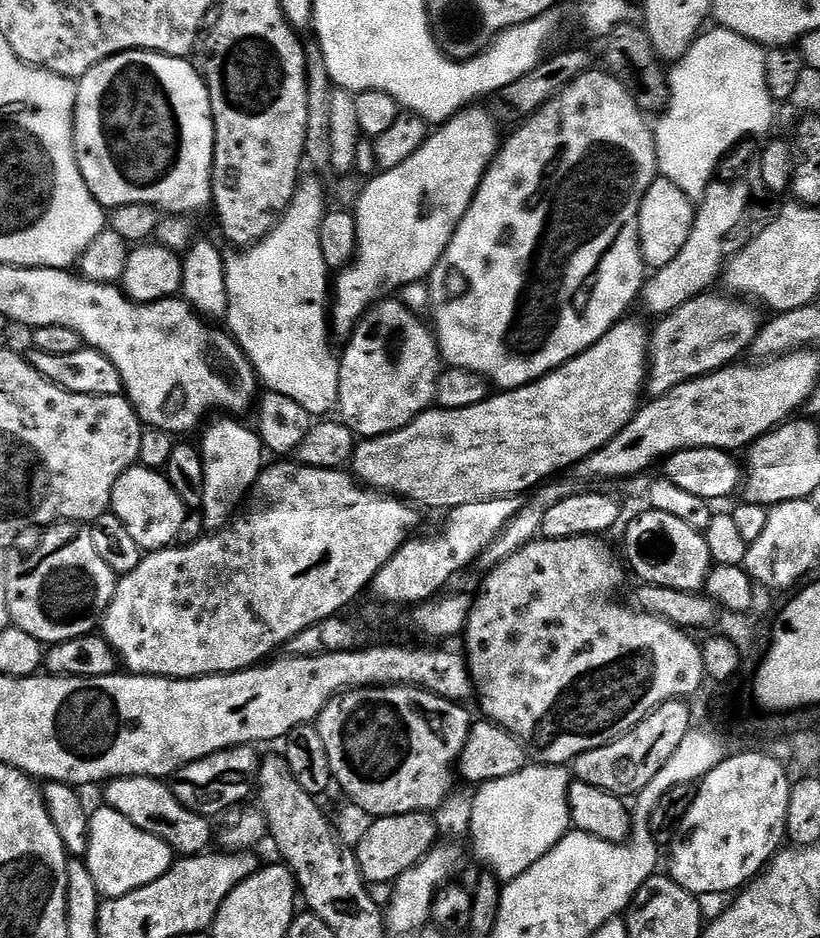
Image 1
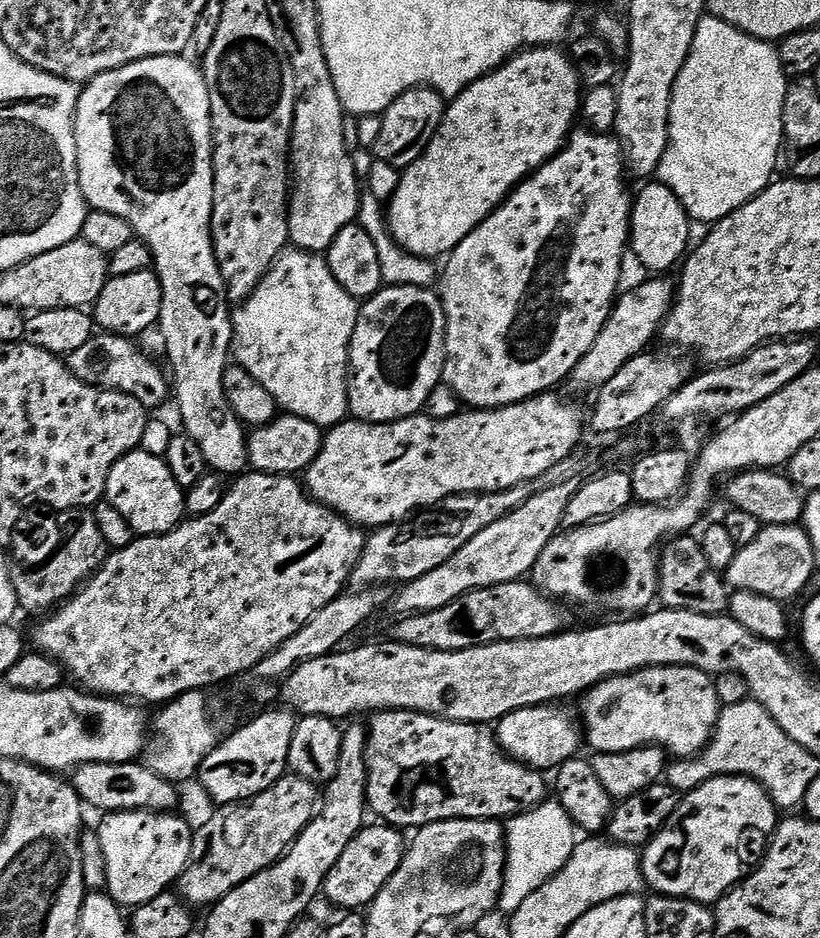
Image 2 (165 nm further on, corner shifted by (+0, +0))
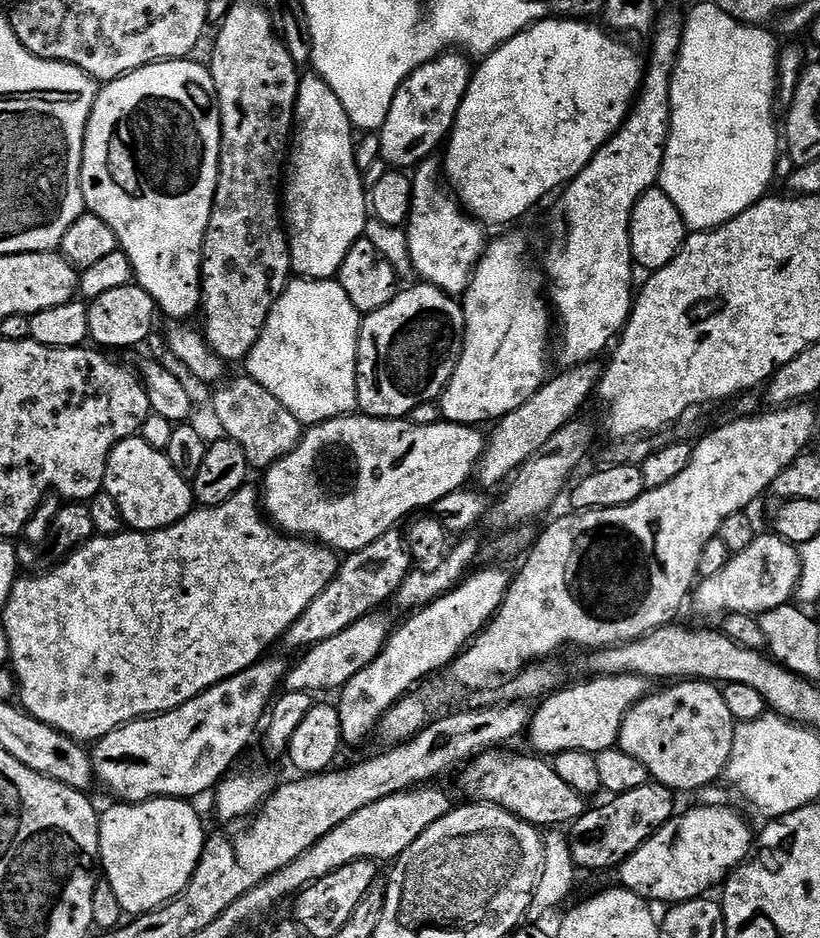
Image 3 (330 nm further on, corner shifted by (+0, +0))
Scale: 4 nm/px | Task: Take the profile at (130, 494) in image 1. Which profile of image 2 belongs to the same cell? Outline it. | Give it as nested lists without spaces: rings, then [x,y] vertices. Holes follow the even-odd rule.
[[[141,450],[128,452],[118,462],[114,462],[114,466],[110,470],[110,478],[106,482],[104,495],[107,503],[112,504],[114,510],[118,510],[118,514],[122,514],[122,518],[126,518],[126,522],[130,522],[137,537],[161,536],[167,532],[173,532],[186,516],[184,511],[185,489],[180,488],[178,482],[174,480],[174,475],[171,474],[165,457],[155,456]]]

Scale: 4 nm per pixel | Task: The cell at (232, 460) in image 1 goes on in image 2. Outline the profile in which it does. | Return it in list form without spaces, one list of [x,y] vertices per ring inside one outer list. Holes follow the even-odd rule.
[[[183,55],[179,56],[151,56],[145,60],[139,60],[133,64],[127,64],[122,66],[118,70],[110,70],[104,72],[101,76],[95,76],[93,80],[88,81],[87,84],[83,85],[82,91],[80,92],[80,100],[76,104],[76,149],[78,150],[78,174],[80,175],[80,185],[82,186],[82,194],[84,195],[84,201],[88,203],[89,209],[97,212],[105,212],[106,214],[118,214],[118,218],[126,218],[126,222],[130,222],[133,233],[139,239],[143,240],[148,245],[148,249],[152,252],[152,262],[154,265],[154,271],[157,276],[160,277],[160,285],[162,286],[162,310],[160,311],[160,322],[158,325],[158,332],[164,335],[164,348],[168,351],[168,360],[172,363],[172,372],[170,368],[170,380],[174,385],[174,400],[180,403],[180,416],[184,419],[183,431],[187,433],[188,437],[196,440],[198,446],[201,447],[202,454],[205,455],[205,462],[207,467],[211,469],[213,473],[225,474],[224,472],[232,472],[231,474],[240,474],[245,471],[246,465],[248,464],[248,446],[246,443],[246,428],[245,425],[241,424],[240,419],[234,414],[234,410],[226,402],[226,390],[224,389],[224,372],[230,366],[230,353],[232,351],[232,317],[233,313],[228,312],[230,307],[230,301],[228,298],[228,288],[224,285],[224,279],[220,273],[220,267],[216,261],[216,251],[212,245],[212,207],[214,206],[214,174],[212,173],[212,145],[214,143],[212,138],[212,111],[210,110],[210,94],[208,93],[208,84],[204,81],[204,73],[199,67],[196,68],[191,64],[190,61],[184,60]]]

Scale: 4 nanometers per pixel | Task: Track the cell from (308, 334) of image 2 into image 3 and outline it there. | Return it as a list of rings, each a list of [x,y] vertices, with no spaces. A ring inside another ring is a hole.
[[[292,278],[289,279],[282,295],[274,302],[274,306],[264,323],[264,329],[260,332],[258,342],[250,350],[250,354],[246,358],[246,365],[248,364],[246,372],[247,375],[252,377],[254,382],[258,382],[263,388],[270,390],[270,394],[274,394],[274,398],[278,398],[278,402],[282,402],[282,406],[286,406],[286,410],[290,410],[290,414],[294,414],[294,418],[298,418],[301,425],[315,426],[324,424],[326,421],[333,420],[339,416],[353,415],[359,409],[360,399],[358,398],[358,386],[356,385],[356,361],[360,358],[361,343],[362,314],[354,306],[354,302],[350,302],[346,290],[342,290],[339,282],[335,279],[306,280],[303,278]]]

